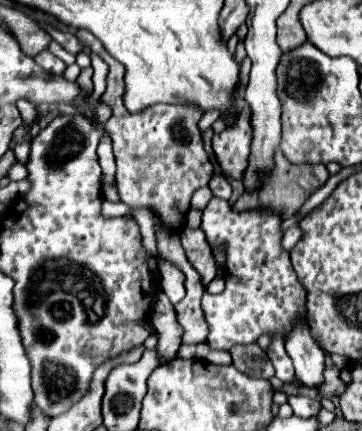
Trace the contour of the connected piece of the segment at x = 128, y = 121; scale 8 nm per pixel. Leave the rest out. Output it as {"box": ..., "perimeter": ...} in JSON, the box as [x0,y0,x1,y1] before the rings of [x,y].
{"box":[77,30,213,234],"perimeter":[[[79,30],[77,38],[85,42],[91,52],[99,54],[109,64],[107,90],[103,102],[113,108],[113,116],[107,120],[107,132],[113,142],[113,154],[117,160],[117,190],[123,204],[129,208],[149,208],[179,234],[185,228],[185,220],[191,208],[191,196],[197,188],[207,186],[213,176],[213,164],[203,148],[203,138],[197,122],[203,116],[201,108],[195,104],[155,104],[137,114],[129,114],[123,104],[123,76],[125,68],[119,64],[91,32]]]}

